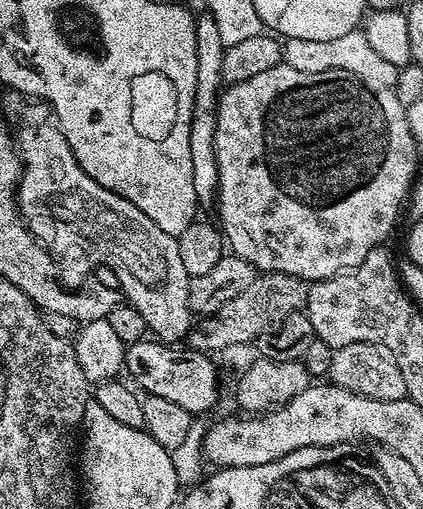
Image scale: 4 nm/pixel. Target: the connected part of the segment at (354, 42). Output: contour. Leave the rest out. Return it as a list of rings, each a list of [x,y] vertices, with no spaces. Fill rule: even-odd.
[[[357,29],[342,37],[334,37],[334,41],[302,41],[301,39],[284,39],[283,66],[298,69],[302,73],[330,73],[343,71],[364,86],[371,86],[373,91],[391,91],[396,86],[396,73],[398,67],[386,61],[370,45],[364,29]]]

